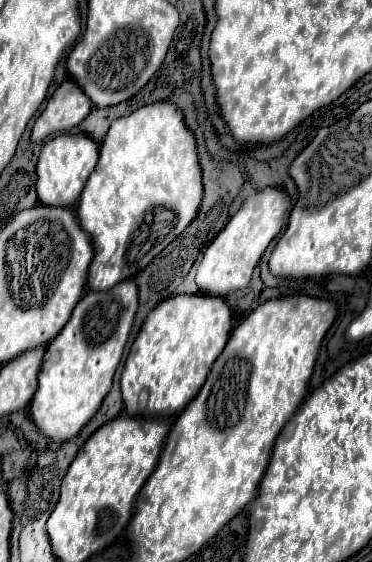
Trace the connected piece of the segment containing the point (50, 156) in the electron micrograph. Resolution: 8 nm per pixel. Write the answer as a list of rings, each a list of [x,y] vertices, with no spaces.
[[[84,133],[74,135],[58,135],[52,141],[48,141],[40,151],[40,163],[36,165],[36,191],[38,199],[44,205],[60,205],[60,207],[72,207],[78,203],[80,193],[94,171],[98,163],[98,145]]]

